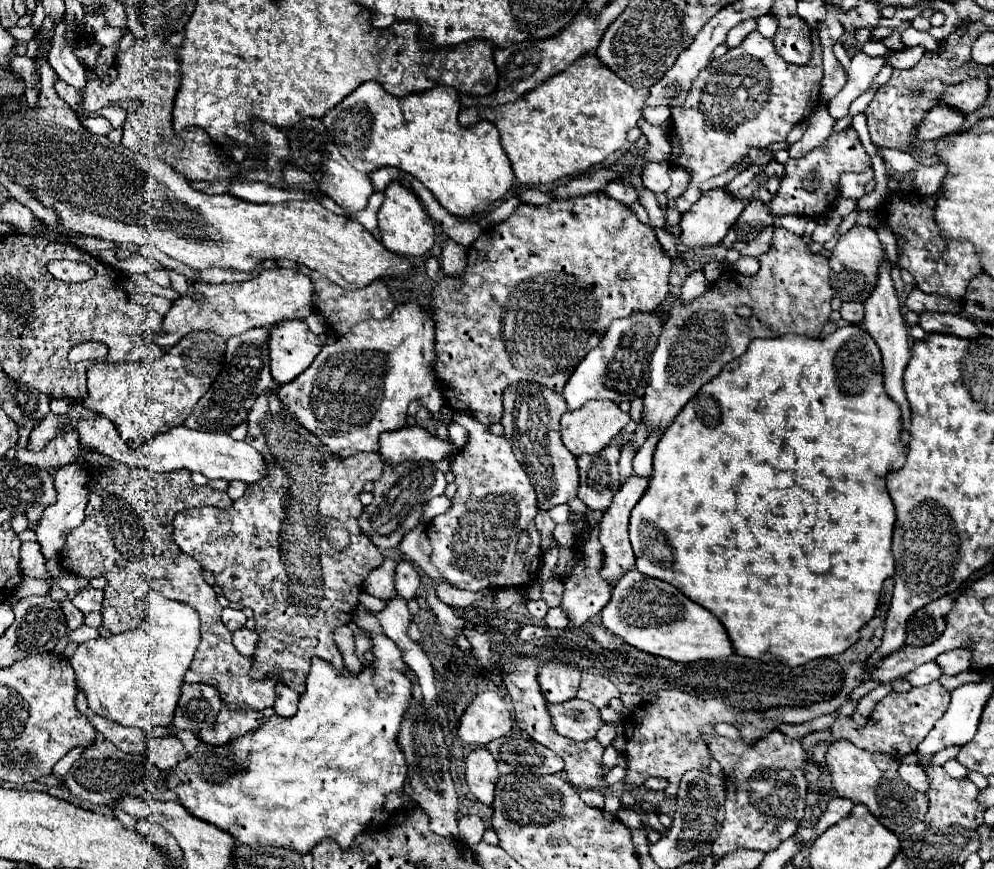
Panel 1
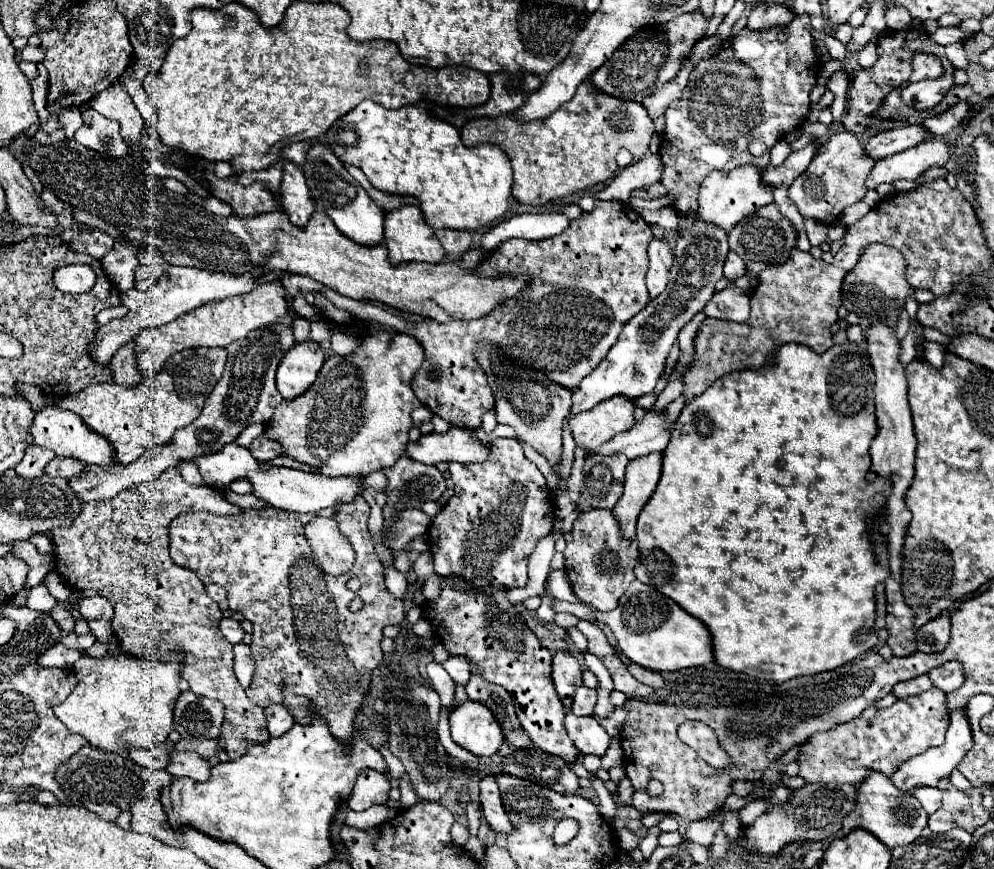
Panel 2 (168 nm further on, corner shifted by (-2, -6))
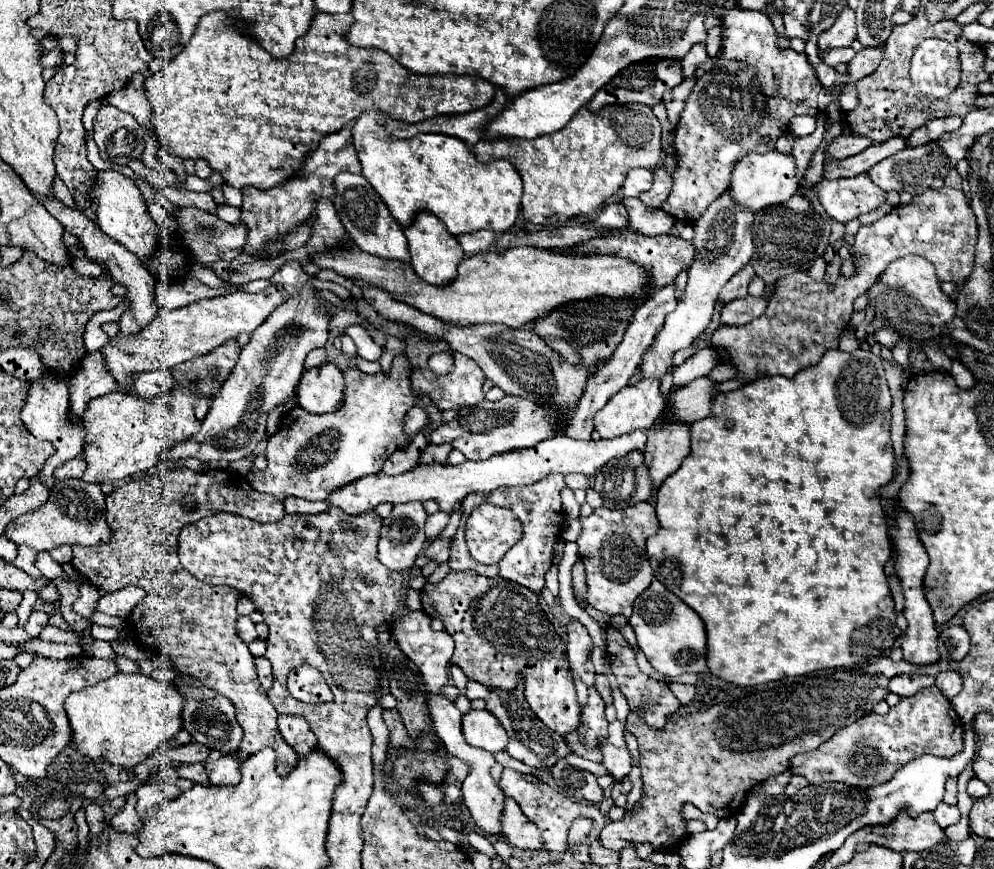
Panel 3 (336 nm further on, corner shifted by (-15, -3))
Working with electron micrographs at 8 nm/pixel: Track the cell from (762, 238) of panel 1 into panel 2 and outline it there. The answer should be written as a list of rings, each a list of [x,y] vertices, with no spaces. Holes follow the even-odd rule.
[[[729,251],[723,273],[725,273],[725,277],[727,277],[727,279],[735,281],[737,277],[741,277],[741,275],[745,275],[745,273],[747,273],[747,265],[745,265],[745,261],[743,261],[735,251]]]

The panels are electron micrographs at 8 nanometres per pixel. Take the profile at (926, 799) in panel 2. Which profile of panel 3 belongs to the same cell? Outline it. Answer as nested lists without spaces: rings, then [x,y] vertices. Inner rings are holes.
[[[942,802],[932,814],[934,814],[936,822],[940,824],[940,828],[948,828],[948,826],[952,826],[952,824],[958,824],[958,820],[960,820],[958,808],[956,808],[956,806],[948,806],[948,804],[944,804],[944,802]]]

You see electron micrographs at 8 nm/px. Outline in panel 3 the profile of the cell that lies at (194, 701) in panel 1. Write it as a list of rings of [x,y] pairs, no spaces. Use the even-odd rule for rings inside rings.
[[[176,677],[173,682],[176,689],[184,696],[182,720],[184,720],[184,728],[190,732],[192,740],[204,744],[210,750],[220,750],[222,754],[236,754],[236,750],[242,742],[242,728],[236,722],[236,714],[234,714],[236,708],[232,706],[232,702],[195,678],[184,680]]]

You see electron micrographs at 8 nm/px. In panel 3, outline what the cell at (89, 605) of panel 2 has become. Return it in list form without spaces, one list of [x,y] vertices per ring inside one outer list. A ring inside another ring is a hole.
[[[128,586],[122,588],[118,592],[110,592],[104,594],[98,600],[98,610],[110,616],[118,616],[118,618],[128,618],[132,614],[132,610],[136,608],[136,604],[144,598],[144,590],[138,586]]]

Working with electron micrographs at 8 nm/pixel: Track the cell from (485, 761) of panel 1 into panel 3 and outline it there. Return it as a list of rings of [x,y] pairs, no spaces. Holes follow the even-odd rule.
[[[512,798],[506,800],[504,838],[510,846],[522,848],[522,850],[542,850],[544,846],[544,838],[540,830],[524,816],[520,806],[516,806]]]

